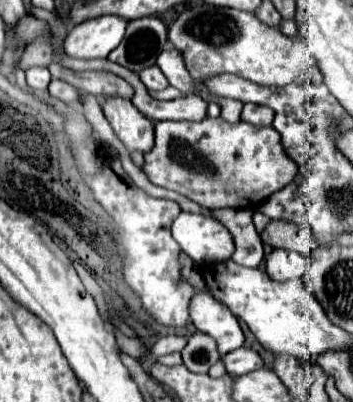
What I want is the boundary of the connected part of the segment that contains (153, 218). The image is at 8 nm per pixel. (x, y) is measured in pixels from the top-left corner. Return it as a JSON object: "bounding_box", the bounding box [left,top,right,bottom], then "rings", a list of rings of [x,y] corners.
{"bounding_box":[83,149,193,327],"rings":[[[99,149],[99,155],[101,171],[97,175],[83,175],[83,179],[91,187],[95,199],[103,205],[103,209],[113,217],[113,221],[119,227],[121,241],[125,245],[123,275],[127,285],[141,297],[143,307],[159,323],[169,327],[187,325],[193,289],[179,273],[177,257],[181,249],[177,241],[171,237],[171,223],[177,217],[177,213],[181,213],[181,207],[175,201],[153,199],[143,189],[133,185],[133,181],[115,157],[109,157],[103,149]]]}

